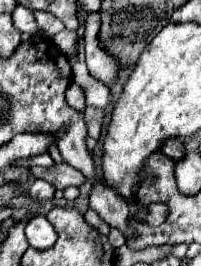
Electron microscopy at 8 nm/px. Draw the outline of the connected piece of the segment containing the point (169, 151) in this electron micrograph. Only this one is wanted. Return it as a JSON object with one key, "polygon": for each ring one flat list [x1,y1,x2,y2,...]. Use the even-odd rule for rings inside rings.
{"polygon":[[170,139,170,141,166,141,166,145,164,145,164,153,166,153,170,159,174,159,174,161,182,159,182,157,184,157,182,141,180,141,180,139]]}

